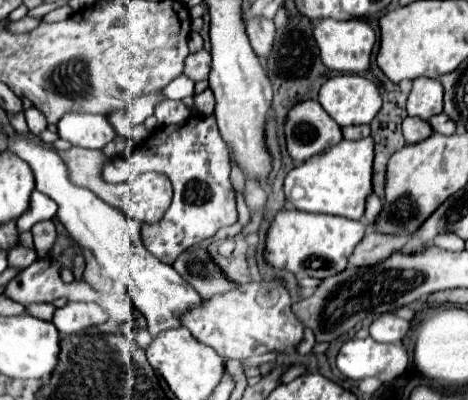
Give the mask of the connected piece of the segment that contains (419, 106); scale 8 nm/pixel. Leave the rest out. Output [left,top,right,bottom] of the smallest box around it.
[407,78,443,120]

